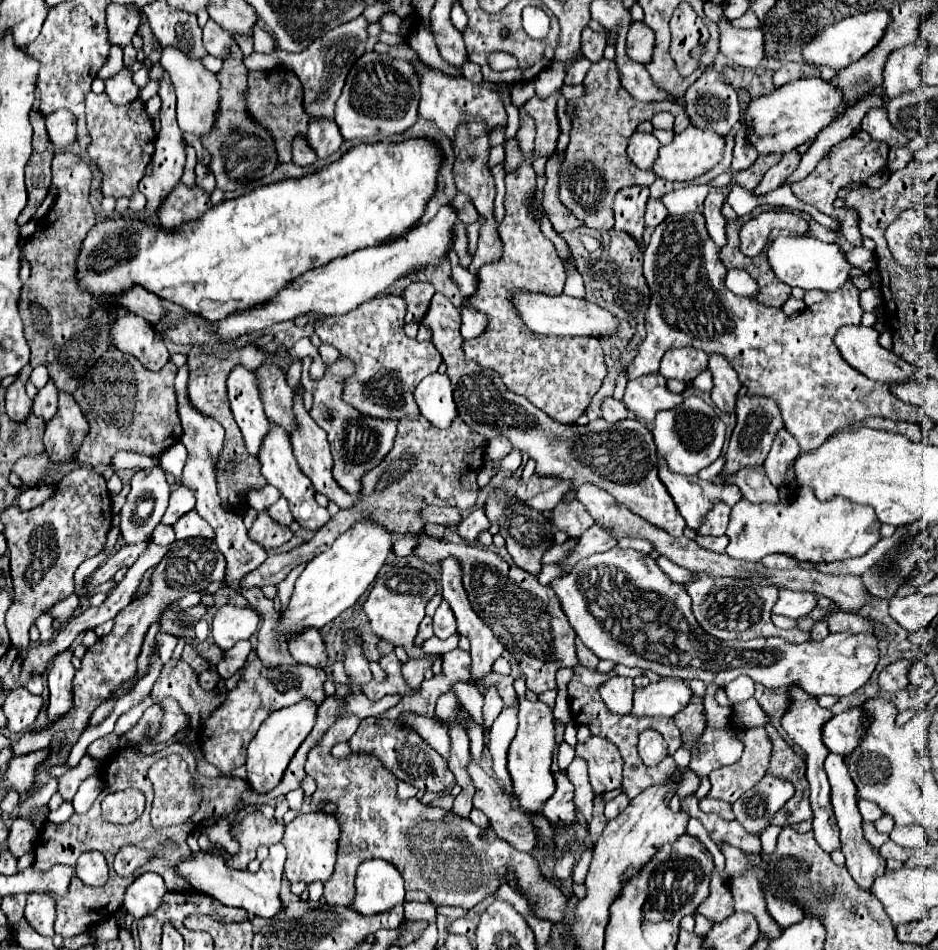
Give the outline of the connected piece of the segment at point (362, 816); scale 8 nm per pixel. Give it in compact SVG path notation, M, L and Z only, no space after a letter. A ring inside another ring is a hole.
M331 727L321 743L309 751L305 763L307 775L317 781L313 803L335 803L335 817L341 827L335 871L325 881L323 897L327 903L349 905L355 895L353 881L357 867L367 859L385 859L401 871L407 891L425 891L435 907L471 909L497 893L501 879L507 879L507 871L513 871L517 887L521 887L521 895L531 903L535 917L553 923L563 921L569 899L541 875L537 861L529 853L515 851L509 843L493 835L493 829L481 829L451 811L423 805L417 799L397 799L397 779L375 755L357 751L347 759L335 759L329 753L333 741Z

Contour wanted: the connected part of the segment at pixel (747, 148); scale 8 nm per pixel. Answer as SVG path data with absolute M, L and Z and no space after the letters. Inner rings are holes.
M741 119L739 131L737 131L737 137L735 137L733 163L731 163L731 169L733 169L733 171L745 171L745 169L749 169L749 167L755 163L755 159L757 159L757 151L755 151L755 149L747 143L747 139L745 139L743 123L745 123L745 119Z

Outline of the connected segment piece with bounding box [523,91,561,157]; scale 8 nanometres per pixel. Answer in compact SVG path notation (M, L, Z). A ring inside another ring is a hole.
M557 91L553 97L541 101L537 97L529 99L525 111L535 119L537 125L537 137L535 137L535 149L533 157L545 155L551 157L555 147L557 147L557 137L559 137L559 125L557 125L557 111L555 111L555 101L561 93Z

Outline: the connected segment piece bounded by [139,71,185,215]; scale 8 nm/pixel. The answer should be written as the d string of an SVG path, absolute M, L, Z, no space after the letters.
M165 71L163 77L159 79L159 93L161 97L161 133L155 141L155 155L153 155L153 173L149 177L143 177L139 183L139 191L147 197L147 213L157 215L157 209L161 205L161 201L165 199L165 195L175 187L175 183L181 179L183 175L183 167L185 167L185 139L181 129L177 127L177 119L175 119L175 95L173 95L173 83L169 79L169 73Z

